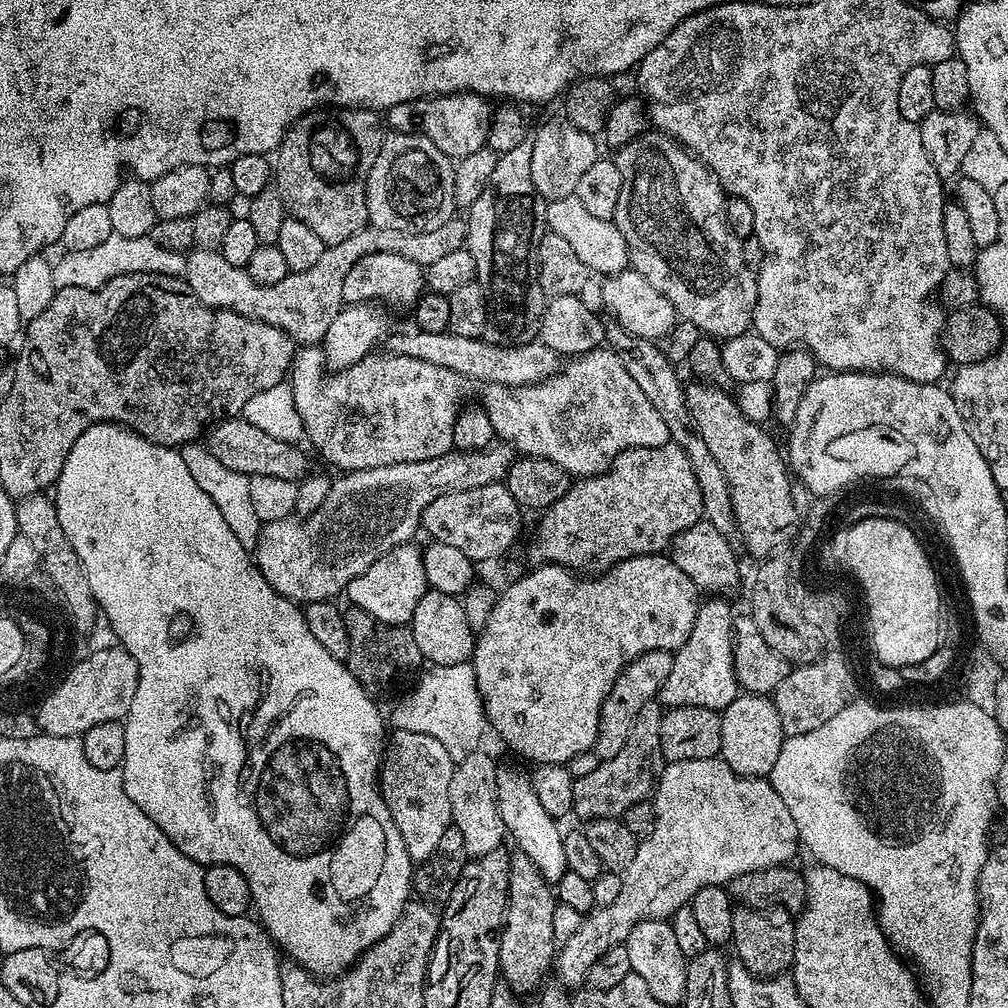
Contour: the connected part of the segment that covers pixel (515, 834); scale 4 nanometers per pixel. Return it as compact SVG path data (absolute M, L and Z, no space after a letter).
M499 763L495 770L495 792L505 831L511 839L516 839L517 849L530 858L548 883L560 881L568 869L566 854L563 853L563 831L558 828L557 819L539 804L529 771L512 764Z

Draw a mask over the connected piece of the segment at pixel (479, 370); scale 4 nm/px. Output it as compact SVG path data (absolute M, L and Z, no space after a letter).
M419 330L412 332L393 331L387 337L393 353L418 358L422 362L430 362L434 366L442 366L446 370L456 372L461 378L468 376L481 383L518 385L540 383L555 375L560 366L559 357L548 347L535 340L520 344L518 347L504 347L490 343L483 338L461 338L460 335L446 331L442 334L426 334Z

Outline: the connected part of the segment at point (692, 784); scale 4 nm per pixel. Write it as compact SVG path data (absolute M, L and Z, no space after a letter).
M719 758L715 760L673 760L667 767L668 769L665 772L663 769L659 773L654 785L654 807L656 810L654 830L650 830L650 834L645 840L637 843L634 862L630 862L630 866L626 866L626 870L622 873L622 891L618 894L617 900L610 902L610 906L593 907L592 911L583 917L581 925L574 935L567 939L565 944L559 945L554 961L554 976L556 972L555 979L569 990L583 989L588 983L590 966L594 966L594 962L602 954L606 954L606 950L624 943L630 934L630 930L634 930L634 926L638 926L638 922L643 920L668 920L679 908L689 907L694 894L698 894L698 890L702 890L711 884L727 885L734 878L738 878L742 874L763 872L766 868L779 868L787 865L795 858L796 848L799 849L801 847L798 826L794 826L794 817L790 815L790 810L786 810L786 802L782 802L782 798L778 798L778 790L774 790L771 779L754 776L737 776L736 773L730 770L730 766Z

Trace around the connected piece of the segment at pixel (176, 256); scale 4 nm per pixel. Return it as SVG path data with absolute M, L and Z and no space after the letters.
M112 235L106 238L99 246L91 250L65 251L60 261L52 264L54 286L58 288L101 288L106 282L110 282L119 276L129 276L139 272L153 272L163 276L183 277L186 270L187 255L174 250L166 250L166 246L158 246L151 235L142 238L122 238Z

